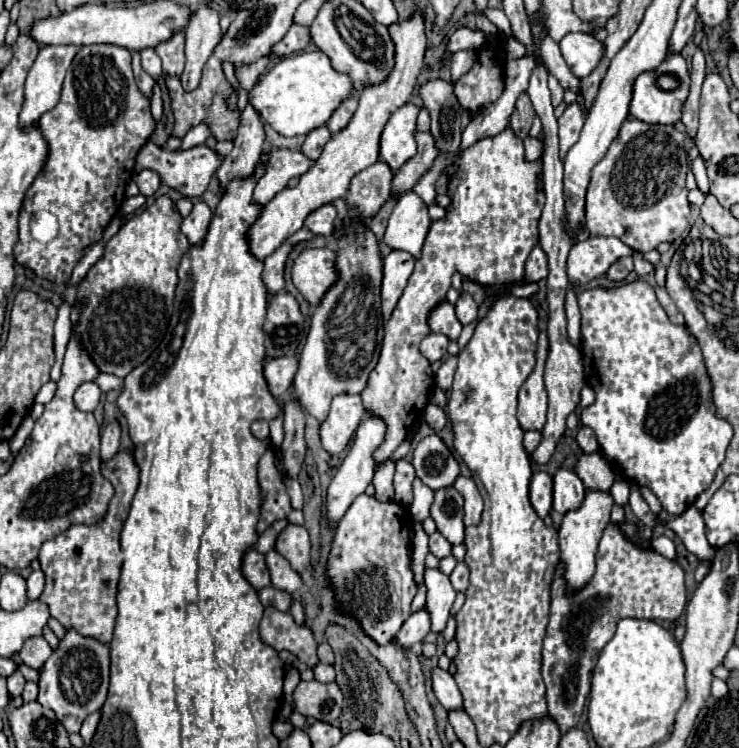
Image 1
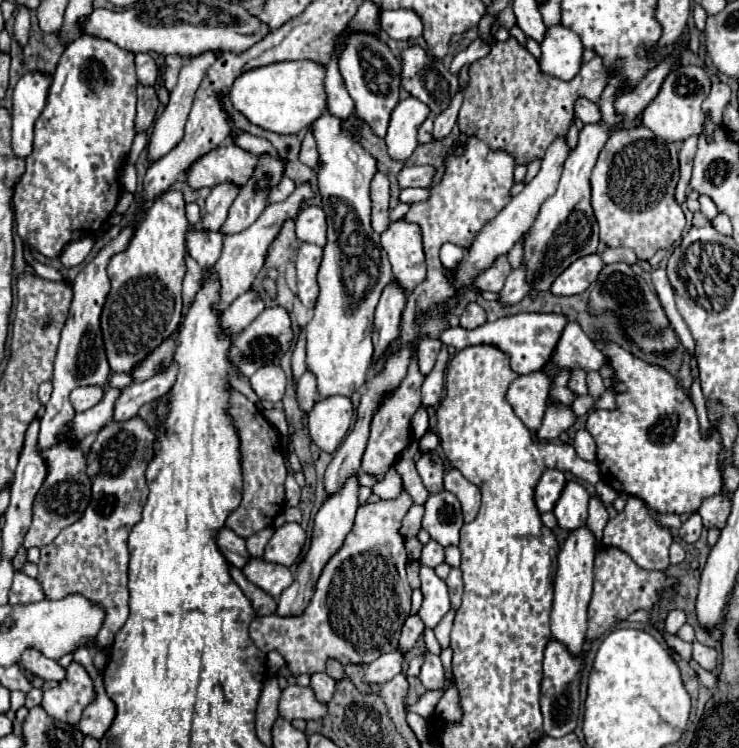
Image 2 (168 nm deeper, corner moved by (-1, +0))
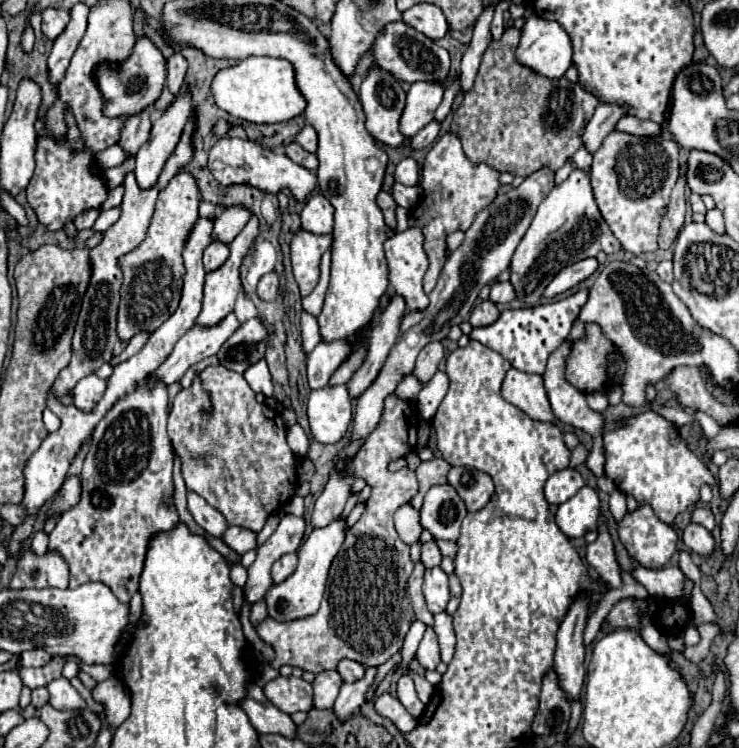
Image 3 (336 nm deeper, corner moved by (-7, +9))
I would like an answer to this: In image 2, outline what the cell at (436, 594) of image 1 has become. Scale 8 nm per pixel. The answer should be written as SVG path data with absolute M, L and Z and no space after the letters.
M423 566L419 568L421 574L421 584L423 584L423 606L419 610L419 616L427 628L435 628L439 620L451 610L451 600L449 600L449 590L445 580L441 580L433 568Z

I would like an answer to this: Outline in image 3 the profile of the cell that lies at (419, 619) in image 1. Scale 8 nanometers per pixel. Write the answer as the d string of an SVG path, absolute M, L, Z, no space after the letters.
M367 667L367 673L363 679L341 685L339 697L333 705L333 713L337 713L337 721L345 721L345 717L351 717L365 703L365 691L373 681L375 671L377 671L375 667Z

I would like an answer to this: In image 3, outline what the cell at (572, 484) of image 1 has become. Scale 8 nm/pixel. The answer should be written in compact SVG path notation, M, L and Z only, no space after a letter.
M583 487L575 497L559 505L555 523L569 539L583 537L587 531L595 531L599 523L599 497L591 487Z

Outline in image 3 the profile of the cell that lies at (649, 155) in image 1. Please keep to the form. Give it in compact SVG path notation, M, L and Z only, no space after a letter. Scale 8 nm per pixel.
M613 131L605 137L591 165L591 189L595 203L621 241L623 249L641 255L657 249L659 223L667 211L671 189L679 177L679 147L673 139L659 137L635 137L629 133Z

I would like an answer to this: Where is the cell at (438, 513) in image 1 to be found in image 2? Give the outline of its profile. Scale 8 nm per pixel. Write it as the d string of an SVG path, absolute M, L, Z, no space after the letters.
M443 490L427 498L423 528L431 534L435 542L439 542L441 546L457 546L461 526L463 514L455 494Z

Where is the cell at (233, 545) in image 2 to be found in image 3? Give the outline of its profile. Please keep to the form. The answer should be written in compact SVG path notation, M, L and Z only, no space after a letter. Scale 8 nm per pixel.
M193 491L187 493L187 509L193 515L193 519L197 521L197 525L201 525L209 535L221 537L223 531L227 529L225 517Z

